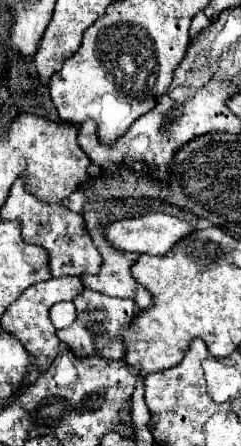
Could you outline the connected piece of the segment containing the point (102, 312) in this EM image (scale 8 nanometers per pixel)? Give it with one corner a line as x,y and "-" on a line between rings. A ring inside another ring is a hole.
84,288
76,300
72,300
76,306
76,320
72,326
58,330
58,338
72,348
76,356
88,356
98,354
104,358
124,358
124,340
120,336
120,330
136,316
136,304
128,298
112,298
102,292
94,292
90,288

